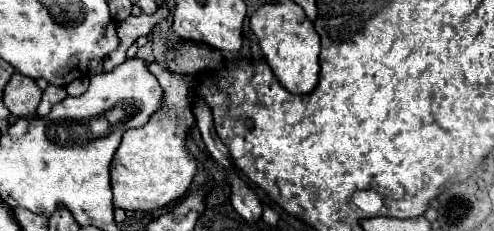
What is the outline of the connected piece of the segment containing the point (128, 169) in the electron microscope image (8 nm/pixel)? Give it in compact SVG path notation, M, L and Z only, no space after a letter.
M158 62L148 64L148 70L156 74L156 80L162 86L162 106L150 116L150 120L142 128L132 128L124 132L110 166L114 206L134 212L152 212L170 206L188 190L196 174L196 160L186 150L188 124L194 122L192 76L174 74L162 68Z

